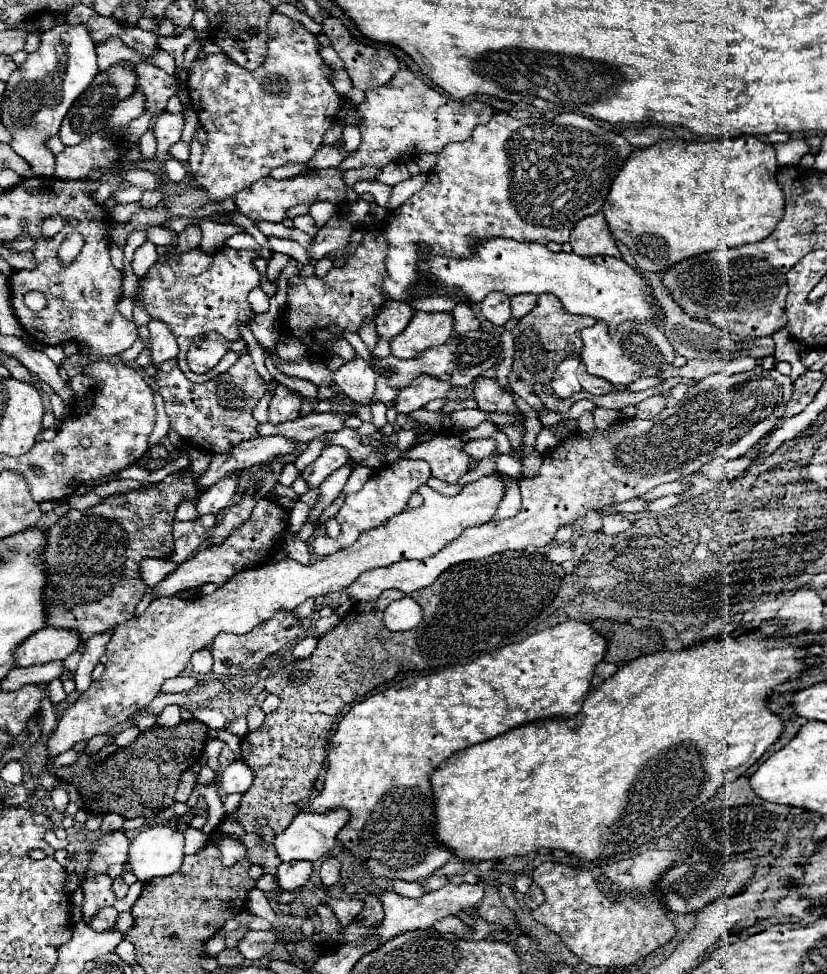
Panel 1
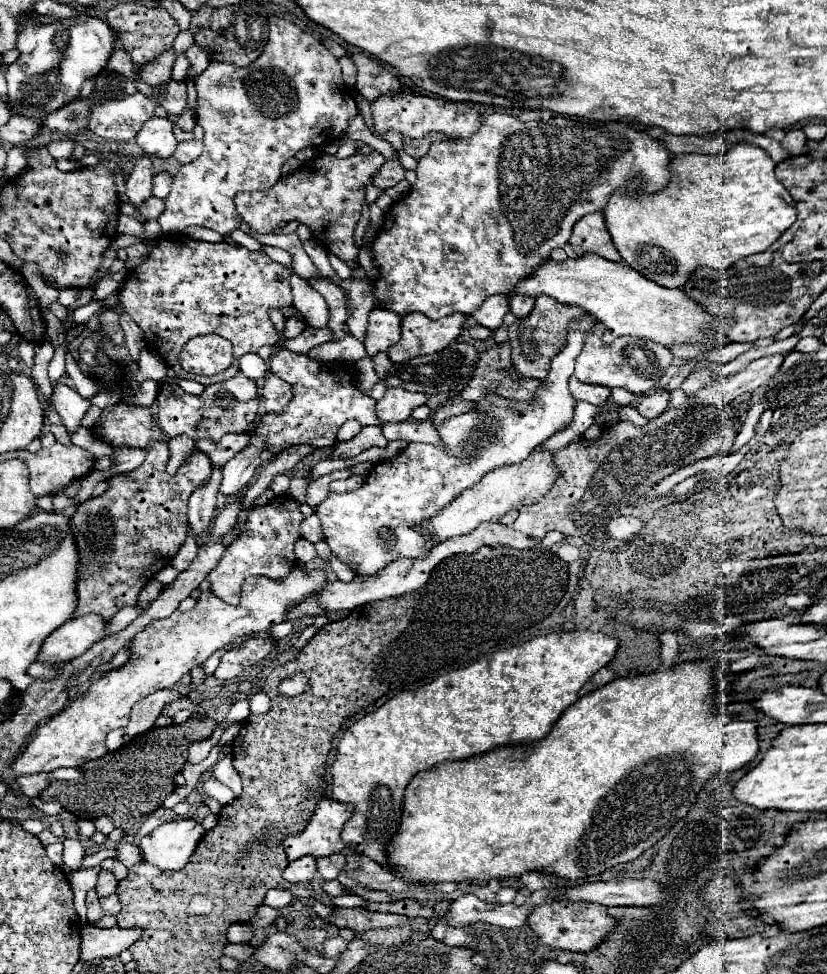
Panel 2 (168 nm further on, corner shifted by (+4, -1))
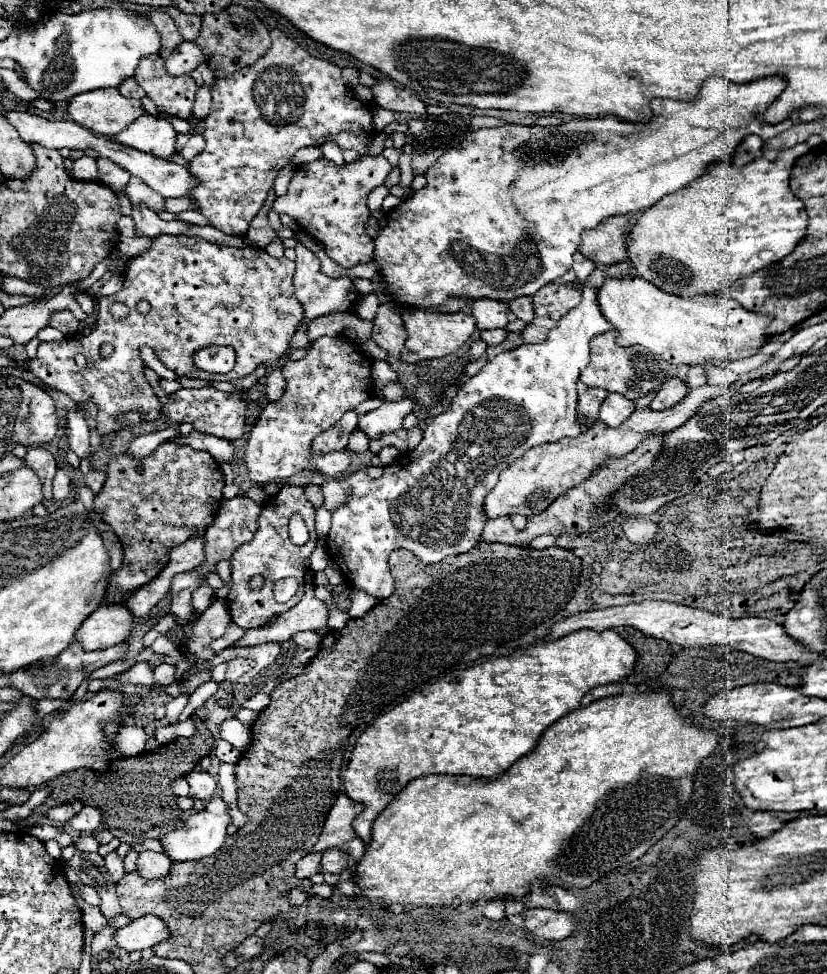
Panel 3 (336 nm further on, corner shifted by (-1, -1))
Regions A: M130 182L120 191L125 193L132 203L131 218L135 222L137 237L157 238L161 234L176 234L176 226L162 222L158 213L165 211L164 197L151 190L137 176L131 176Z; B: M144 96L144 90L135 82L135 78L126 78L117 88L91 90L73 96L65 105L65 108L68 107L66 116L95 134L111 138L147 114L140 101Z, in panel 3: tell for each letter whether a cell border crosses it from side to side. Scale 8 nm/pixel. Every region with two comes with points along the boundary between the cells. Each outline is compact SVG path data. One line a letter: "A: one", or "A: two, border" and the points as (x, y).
A: two, border (133, 205), (140, 202), (144, 203), (157, 213)
B: two, border (116, 89), (127, 97), (139, 99)

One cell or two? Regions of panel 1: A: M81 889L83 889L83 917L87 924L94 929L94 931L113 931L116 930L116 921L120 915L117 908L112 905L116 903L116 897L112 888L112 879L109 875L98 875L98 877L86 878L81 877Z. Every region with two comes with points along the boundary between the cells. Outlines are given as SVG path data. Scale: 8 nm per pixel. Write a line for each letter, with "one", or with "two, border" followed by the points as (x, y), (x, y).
A: two, border (112, 906), (105, 906), (100, 909), (87, 923)

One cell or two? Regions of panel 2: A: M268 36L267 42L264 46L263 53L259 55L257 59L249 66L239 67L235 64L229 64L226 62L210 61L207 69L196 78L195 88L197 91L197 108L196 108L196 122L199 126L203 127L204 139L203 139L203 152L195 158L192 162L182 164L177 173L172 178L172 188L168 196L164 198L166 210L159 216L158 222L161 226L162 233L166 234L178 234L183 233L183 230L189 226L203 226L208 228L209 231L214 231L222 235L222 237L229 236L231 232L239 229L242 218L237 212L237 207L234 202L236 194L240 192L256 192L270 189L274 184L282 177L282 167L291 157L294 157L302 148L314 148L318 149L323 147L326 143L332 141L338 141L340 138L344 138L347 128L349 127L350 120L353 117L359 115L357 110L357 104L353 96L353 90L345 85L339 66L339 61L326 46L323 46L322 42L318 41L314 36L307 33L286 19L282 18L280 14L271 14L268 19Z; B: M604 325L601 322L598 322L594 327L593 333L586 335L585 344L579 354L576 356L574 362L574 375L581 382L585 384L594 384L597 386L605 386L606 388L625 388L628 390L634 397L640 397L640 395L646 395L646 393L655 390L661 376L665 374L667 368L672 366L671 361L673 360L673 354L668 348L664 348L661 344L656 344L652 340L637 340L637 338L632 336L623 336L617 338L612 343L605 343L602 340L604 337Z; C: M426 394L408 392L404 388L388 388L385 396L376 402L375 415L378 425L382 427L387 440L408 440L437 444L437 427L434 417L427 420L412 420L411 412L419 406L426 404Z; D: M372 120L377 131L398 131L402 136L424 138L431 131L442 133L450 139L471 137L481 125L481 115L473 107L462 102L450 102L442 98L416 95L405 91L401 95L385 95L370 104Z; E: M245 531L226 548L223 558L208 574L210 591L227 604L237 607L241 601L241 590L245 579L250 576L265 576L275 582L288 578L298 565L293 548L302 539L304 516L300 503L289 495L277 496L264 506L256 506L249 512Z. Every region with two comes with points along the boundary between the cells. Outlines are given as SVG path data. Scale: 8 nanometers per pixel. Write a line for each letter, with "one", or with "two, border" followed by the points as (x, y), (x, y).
A: one
B: one
C: two, border (411, 419), (401, 422), (387, 422), (381, 426)
D: one
E: one

